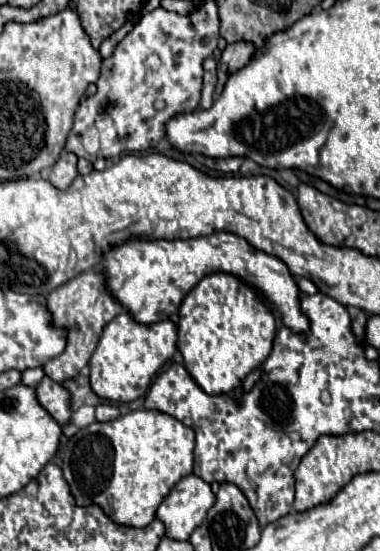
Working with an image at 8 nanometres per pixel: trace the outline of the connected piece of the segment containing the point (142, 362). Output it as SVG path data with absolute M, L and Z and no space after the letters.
M120 312L102 332L98 348L90 358L90 384L92 390L112 402L132 402L146 394L158 370L176 352L176 324L162 320L154 324L140 324L130 312Z

